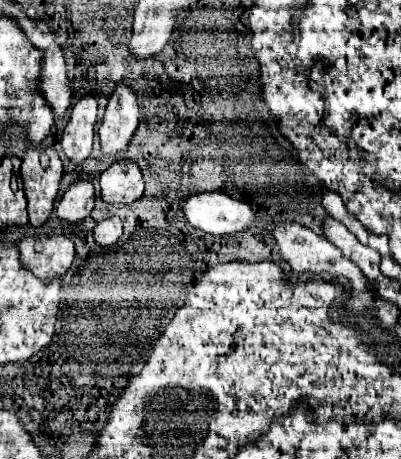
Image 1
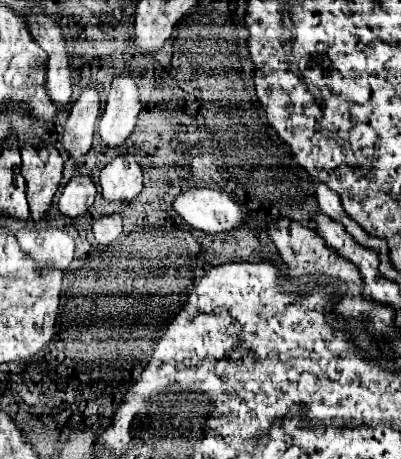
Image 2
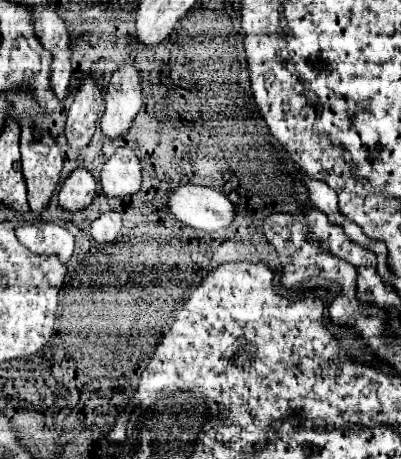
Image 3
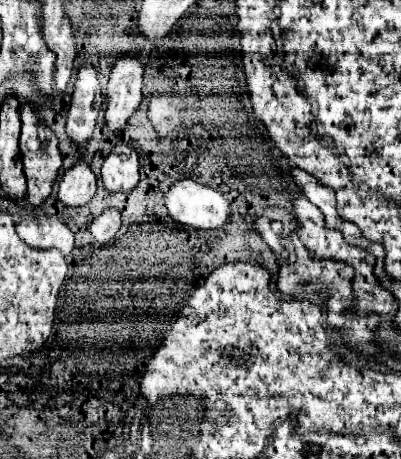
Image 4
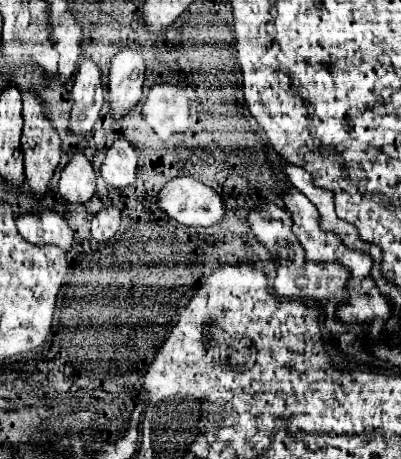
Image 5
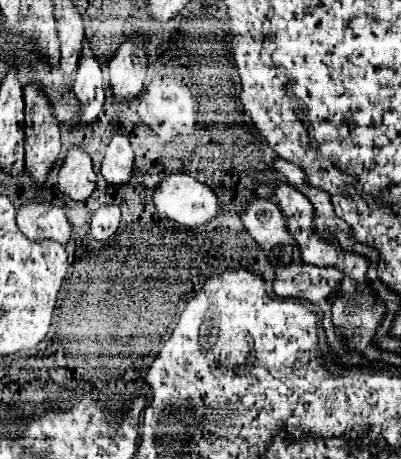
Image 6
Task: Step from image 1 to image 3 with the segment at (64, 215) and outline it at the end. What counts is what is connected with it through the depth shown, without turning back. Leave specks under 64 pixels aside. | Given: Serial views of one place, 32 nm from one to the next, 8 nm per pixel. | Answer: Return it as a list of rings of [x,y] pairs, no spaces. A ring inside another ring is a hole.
[[[86,168],[72,170],[60,186],[58,200],[66,210],[86,208],[96,196],[96,180]]]

